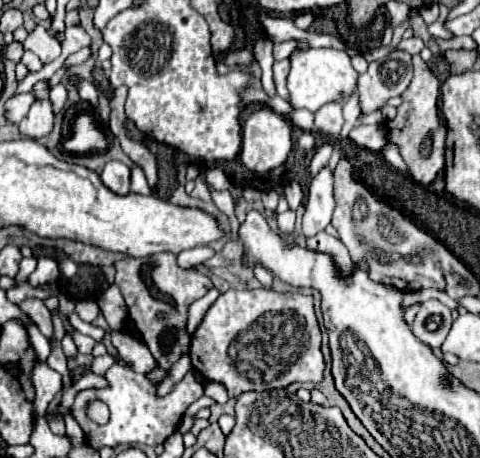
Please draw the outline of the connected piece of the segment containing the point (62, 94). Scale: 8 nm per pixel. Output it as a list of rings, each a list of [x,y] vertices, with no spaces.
[[[58,83],[56,87],[50,89],[50,101],[52,101],[54,113],[64,109],[64,103],[66,103],[66,85],[64,83]]]

